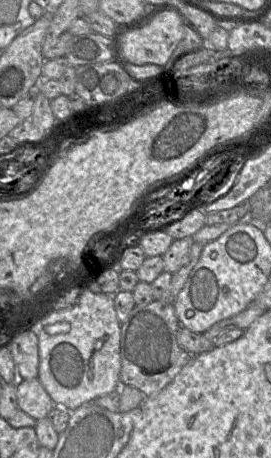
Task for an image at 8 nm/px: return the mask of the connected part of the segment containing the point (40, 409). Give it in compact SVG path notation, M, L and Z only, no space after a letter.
M39 379L22 380L16 387L18 408L33 419L47 418L55 403Z

